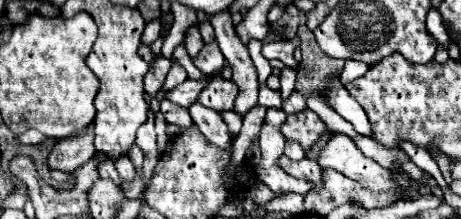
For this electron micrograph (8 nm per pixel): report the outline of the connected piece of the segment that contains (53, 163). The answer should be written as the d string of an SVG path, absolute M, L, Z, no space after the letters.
M92 125L84 131L80 131L72 139L58 141L48 157L48 169L62 171L62 173L74 173L80 165L90 161L90 157L96 153L92 145Z

